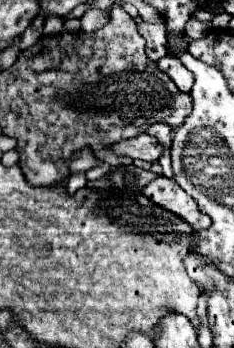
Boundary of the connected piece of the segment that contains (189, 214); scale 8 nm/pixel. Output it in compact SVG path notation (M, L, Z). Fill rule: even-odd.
M158 177L158 179L154 179L150 185L144 187L142 193L144 193L146 197L150 197L152 203L164 205L164 209L176 213L178 217L184 217L184 221L188 221L196 231L212 225L212 219L198 209L196 201L194 201L190 195L186 195L186 193L176 185L176 181L168 179L168 177Z

